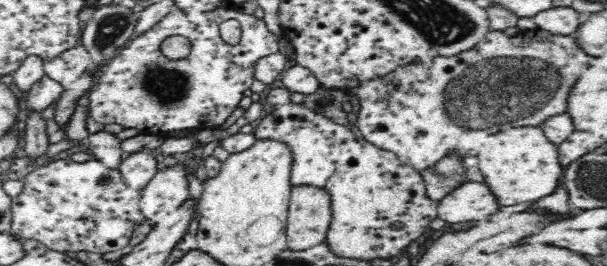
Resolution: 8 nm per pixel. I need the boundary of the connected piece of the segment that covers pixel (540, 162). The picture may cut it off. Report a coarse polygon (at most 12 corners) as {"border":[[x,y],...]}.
{"border":[[540,126],[485,138],[474,162],[500,206],[561,186],[557,145]]}

